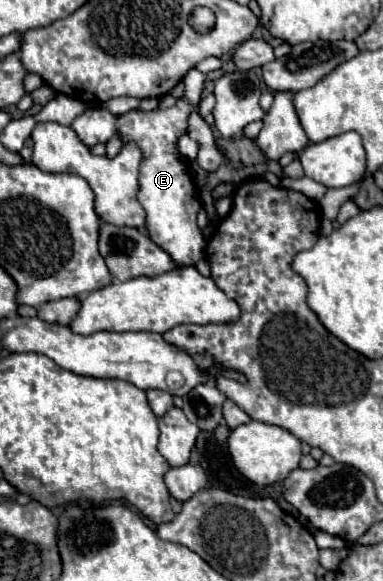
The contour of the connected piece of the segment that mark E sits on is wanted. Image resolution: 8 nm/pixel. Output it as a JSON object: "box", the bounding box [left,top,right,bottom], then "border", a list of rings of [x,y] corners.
{"box":[71,69,205,265],"border":[[[191,69],[183,78],[185,92],[177,99],[175,105],[157,111],[129,111],[123,117],[115,119],[113,113],[105,109],[87,109],[71,123],[71,129],[79,135],[85,145],[107,143],[115,131],[121,131],[123,141],[135,141],[145,161],[141,163],[139,175],[139,203],[147,213],[147,231],[153,243],[165,249],[177,265],[195,265],[205,255],[205,239],[197,227],[197,213],[201,211],[201,201],[193,177],[189,177],[187,159],[177,151],[177,137],[187,133],[187,119],[189,113],[197,107],[204,88],[205,75],[197,69]]]}

